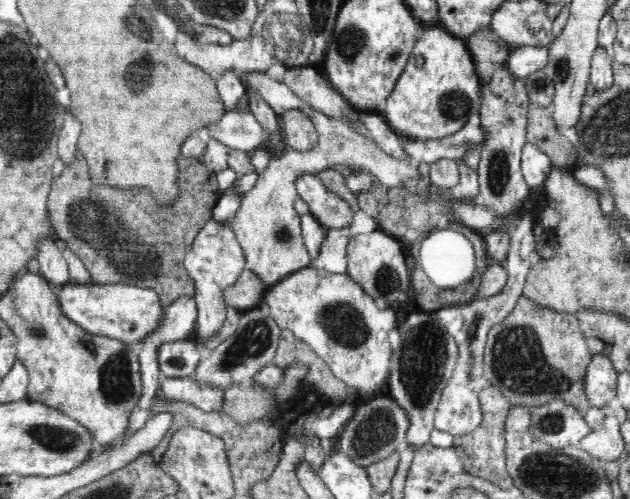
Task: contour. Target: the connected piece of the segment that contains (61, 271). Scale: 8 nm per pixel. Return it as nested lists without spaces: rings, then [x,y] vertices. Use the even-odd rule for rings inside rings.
[[[46,237],[38,245],[39,273],[55,285],[69,285],[69,269],[67,261],[64,259],[63,252],[58,249],[55,237]]]

